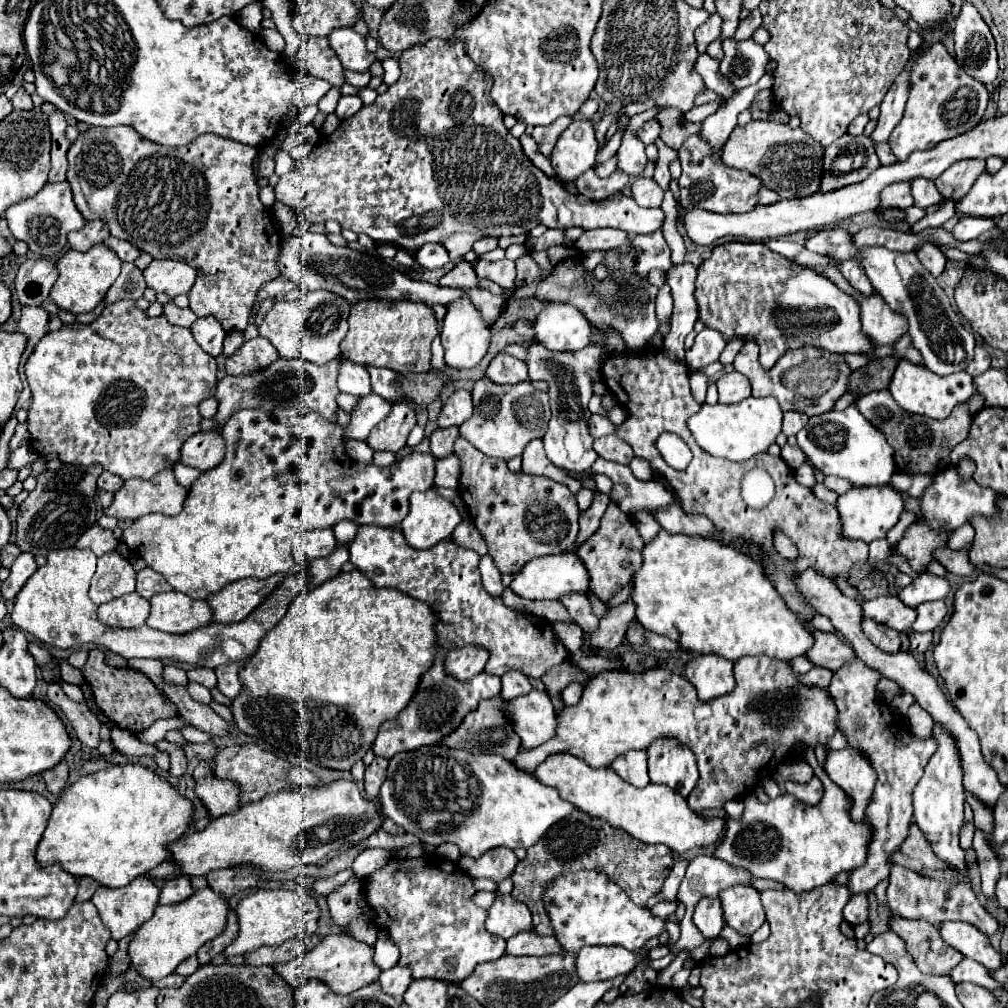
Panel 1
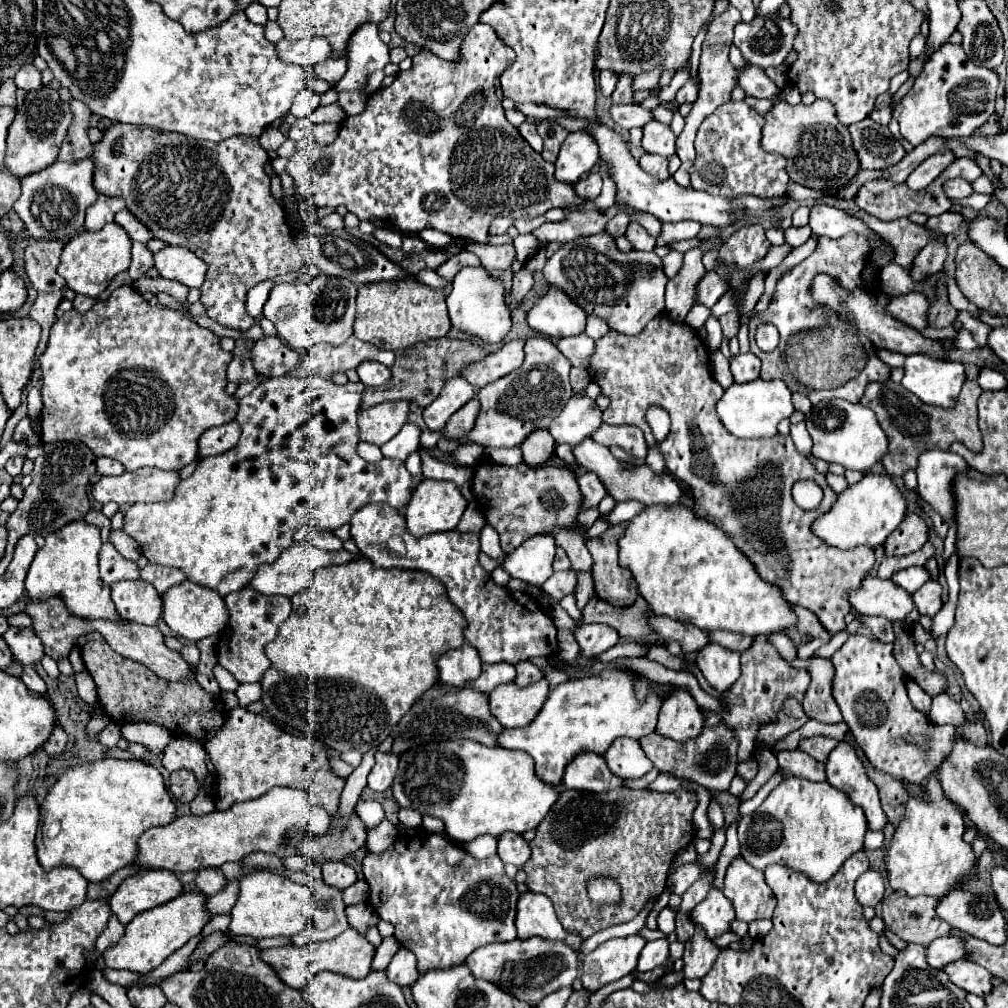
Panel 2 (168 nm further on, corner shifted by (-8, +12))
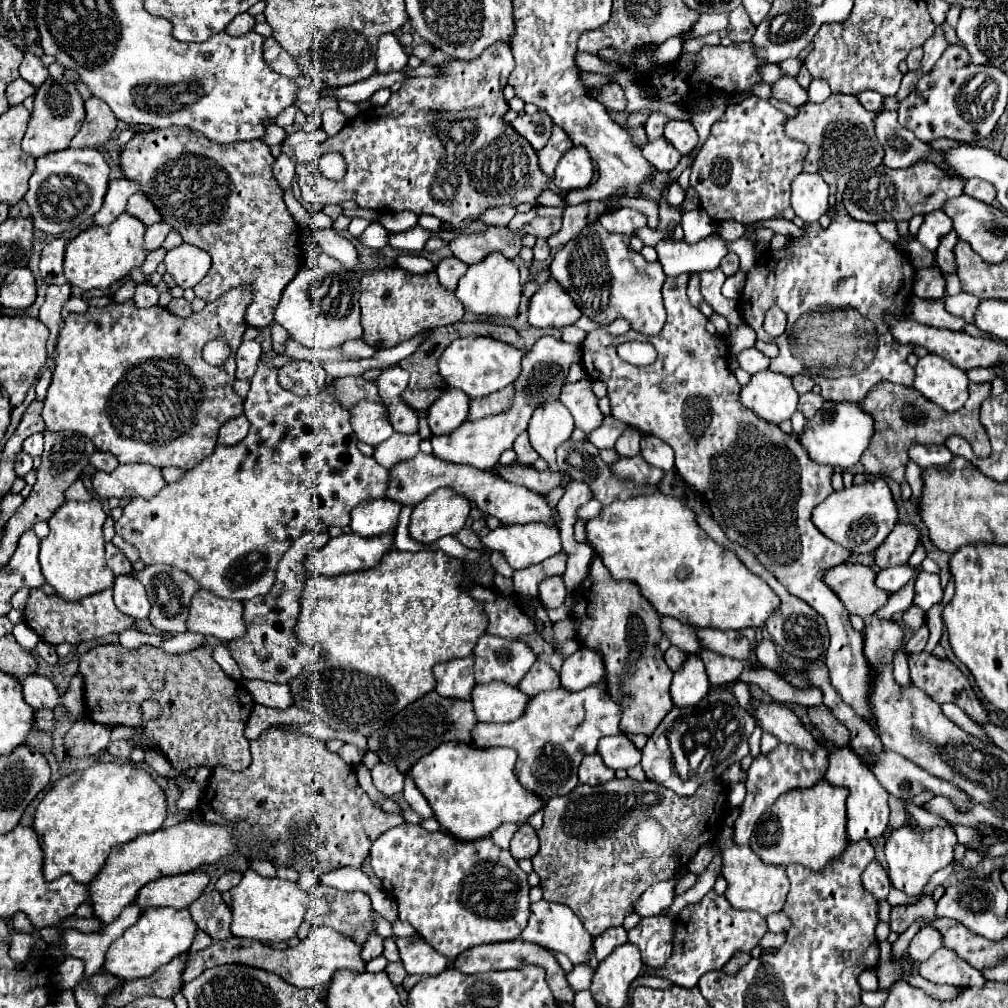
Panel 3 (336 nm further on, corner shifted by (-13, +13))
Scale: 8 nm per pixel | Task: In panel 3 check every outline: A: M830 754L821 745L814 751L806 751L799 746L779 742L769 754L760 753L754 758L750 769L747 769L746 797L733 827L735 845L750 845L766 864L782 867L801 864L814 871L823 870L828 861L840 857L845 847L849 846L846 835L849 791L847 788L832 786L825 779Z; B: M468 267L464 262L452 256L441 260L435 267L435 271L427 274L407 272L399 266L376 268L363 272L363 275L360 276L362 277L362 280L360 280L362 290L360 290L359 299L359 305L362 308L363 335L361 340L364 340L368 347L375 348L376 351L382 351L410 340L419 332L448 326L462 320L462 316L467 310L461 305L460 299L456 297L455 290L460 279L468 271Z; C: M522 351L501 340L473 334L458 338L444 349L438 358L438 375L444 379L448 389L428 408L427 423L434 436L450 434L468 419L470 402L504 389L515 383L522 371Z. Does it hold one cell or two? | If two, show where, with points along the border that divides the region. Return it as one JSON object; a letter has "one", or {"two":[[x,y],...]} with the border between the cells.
{"A":{"two":[[824,779],[811,786],[793,787],[782,793],[755,823],[748,840],[749,844]]},"B":{"two":[[435,271],[438,280],[448,289],[454,291]]},"C":{"two":[[448,389],[459,389],[471,400]]}}

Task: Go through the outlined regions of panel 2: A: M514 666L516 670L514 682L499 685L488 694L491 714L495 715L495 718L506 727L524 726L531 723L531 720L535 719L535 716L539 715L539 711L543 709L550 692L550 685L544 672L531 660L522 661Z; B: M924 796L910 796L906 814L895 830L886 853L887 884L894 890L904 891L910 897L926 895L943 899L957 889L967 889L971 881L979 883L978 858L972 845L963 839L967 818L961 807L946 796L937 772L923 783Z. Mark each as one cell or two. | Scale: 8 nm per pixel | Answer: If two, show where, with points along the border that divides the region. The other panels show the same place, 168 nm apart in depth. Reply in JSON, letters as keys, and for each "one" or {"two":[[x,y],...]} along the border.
{"A":{"two":[[544,676],[524,686],[519,686],[513,682]]},"B":"one"}

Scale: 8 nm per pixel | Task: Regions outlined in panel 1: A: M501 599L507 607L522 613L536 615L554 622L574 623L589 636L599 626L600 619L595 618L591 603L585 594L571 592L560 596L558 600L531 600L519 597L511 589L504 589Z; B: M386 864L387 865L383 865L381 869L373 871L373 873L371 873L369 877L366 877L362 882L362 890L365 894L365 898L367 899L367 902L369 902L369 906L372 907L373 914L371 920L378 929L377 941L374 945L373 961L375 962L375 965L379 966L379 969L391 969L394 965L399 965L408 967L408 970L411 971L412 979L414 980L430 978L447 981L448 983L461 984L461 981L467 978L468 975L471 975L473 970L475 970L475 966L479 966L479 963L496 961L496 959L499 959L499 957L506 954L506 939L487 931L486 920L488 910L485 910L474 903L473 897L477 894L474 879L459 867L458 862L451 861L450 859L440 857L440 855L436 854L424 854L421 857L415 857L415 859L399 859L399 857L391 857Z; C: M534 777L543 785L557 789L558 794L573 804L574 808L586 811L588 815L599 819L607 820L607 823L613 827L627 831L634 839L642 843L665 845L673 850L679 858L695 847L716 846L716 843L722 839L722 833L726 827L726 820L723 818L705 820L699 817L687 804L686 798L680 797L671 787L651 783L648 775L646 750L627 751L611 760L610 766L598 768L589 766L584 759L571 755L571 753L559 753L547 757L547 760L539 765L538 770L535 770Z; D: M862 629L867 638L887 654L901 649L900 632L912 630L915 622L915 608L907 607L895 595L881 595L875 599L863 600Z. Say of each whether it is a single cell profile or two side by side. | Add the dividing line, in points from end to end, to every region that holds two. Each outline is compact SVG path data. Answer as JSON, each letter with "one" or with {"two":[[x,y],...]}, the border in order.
{"A":{"two":[[557,600],[566,609],[574,622]]},"B":{"two":[[378,929],[381,929],[398,948],[398,964]]},"C":{"two":[[610,765],[624,781],[632,785],[641,787],[650,782]]},"D":{"two":[[863,618],[870,618],[883,625],[895,628],[899,632]]}}

